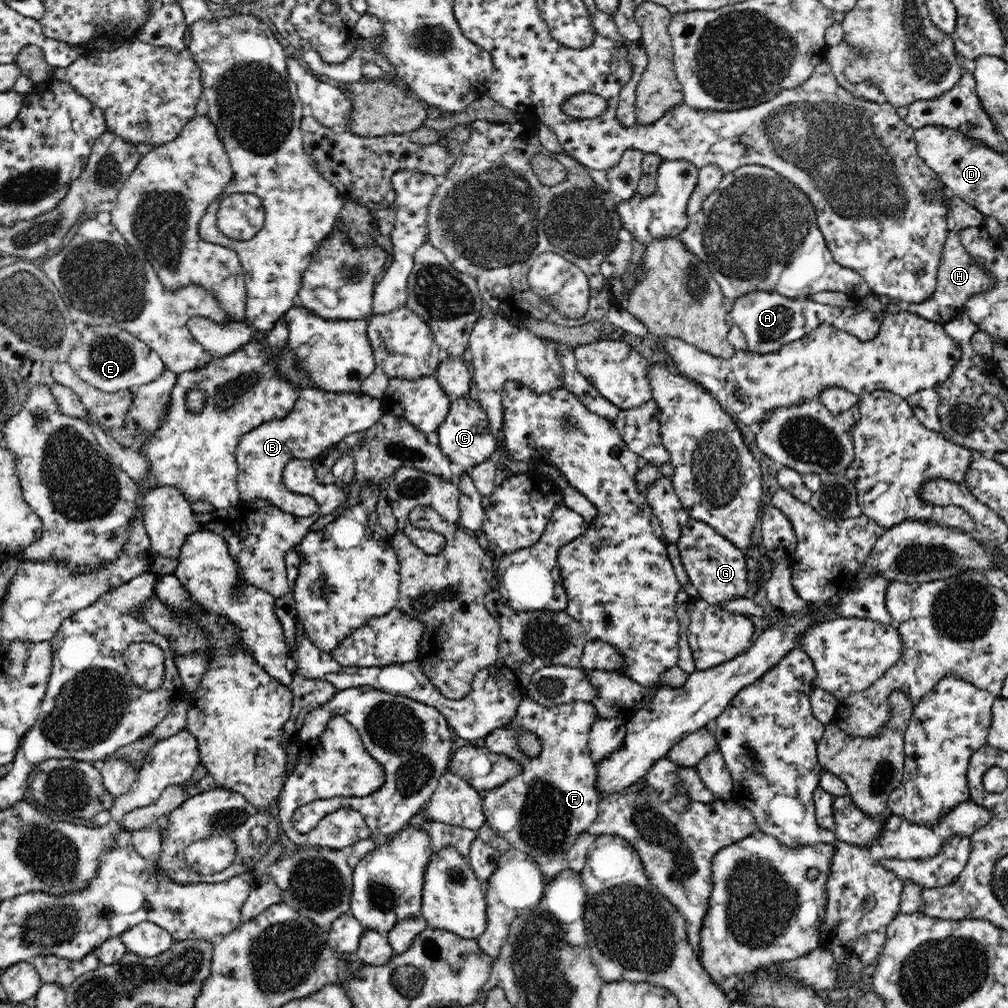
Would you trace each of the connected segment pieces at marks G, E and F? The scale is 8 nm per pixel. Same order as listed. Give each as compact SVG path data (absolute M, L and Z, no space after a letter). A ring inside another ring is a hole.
M690 517L676 545L686 569L686 575L697 590L698 599L717 606L726 600L744 597L748 590L746 554L736 548L725 536L705 522Z
M86 326L68 358L69 366L88 384L107 393L135 389L165 372L160 356L145 342L117 327Z
M530 698L520 701L516 718L513 718L507 726L512 728L494 729L480 743L487 747L490 752L504 754L523 768L520 775L516 775L508 783L498 786L496 789L483 793L483 808L487 825L495 830L501 838L504 838L511 847L529 854L537 862L540 870L546 878L556 876L562 869L568 869L566 855L572 848L576 838L587 832L588 827L596 822L598 806L602 802L603 794L596 787L596 775L598 775L597 764L592 760L589 748L589 732L597 718L596 709L591 701L576 701L560 704L558 706L546 707L534 702ZM516 726L526 727L530 731L536 731L542 739L542 753L537 757L528 757L518 747L516 741Z

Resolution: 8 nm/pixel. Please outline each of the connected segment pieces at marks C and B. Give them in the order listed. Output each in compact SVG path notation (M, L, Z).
M469 396L452 399L443 421L433 438L451 462L468 469L493 457L497 439L492 435L486 411L479 401L472 400Z
M313 387L300 390L294 408L284 417L264 422L244 434L235 448L239 473L239 496L246 502L267 500L280 510L294 516L308 517L318 511L316 500L286 489L283 470L294 459L314 459L328 446L344 440L348 434L370 429L383 415L379 398L348 392L324 391Z

